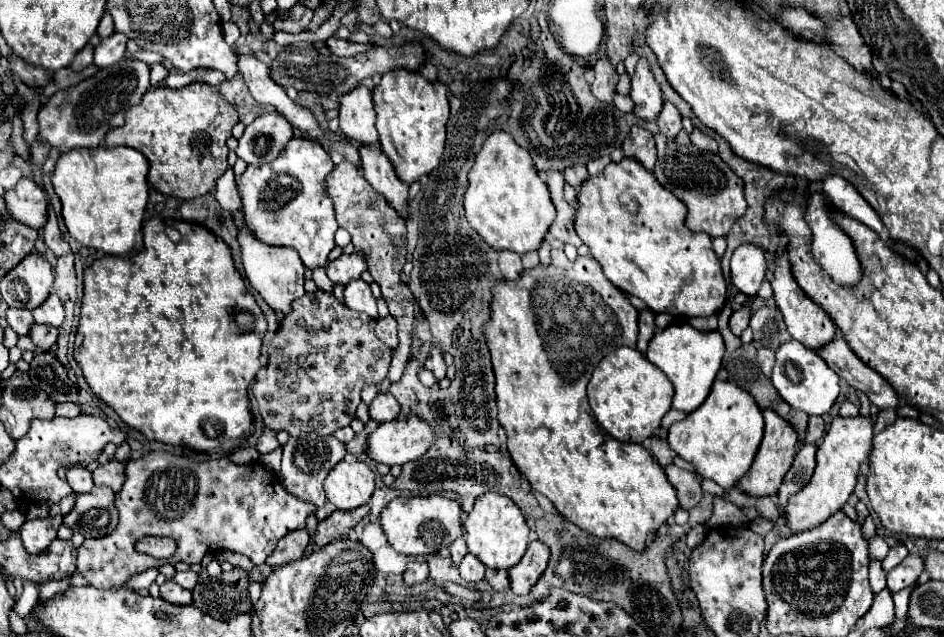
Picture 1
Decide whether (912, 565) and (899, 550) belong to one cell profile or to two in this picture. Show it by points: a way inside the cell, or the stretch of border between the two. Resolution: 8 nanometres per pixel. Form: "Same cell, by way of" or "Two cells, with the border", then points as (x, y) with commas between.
Two cells, with the border (886, 573), (891, 572), (891, 570), (893, 570), (895, 566), (898, 566), (910, 554)

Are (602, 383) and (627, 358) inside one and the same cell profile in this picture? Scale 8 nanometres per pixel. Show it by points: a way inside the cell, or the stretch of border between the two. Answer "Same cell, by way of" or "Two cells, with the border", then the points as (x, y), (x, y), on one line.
Same cell, by way of (635, 372)

